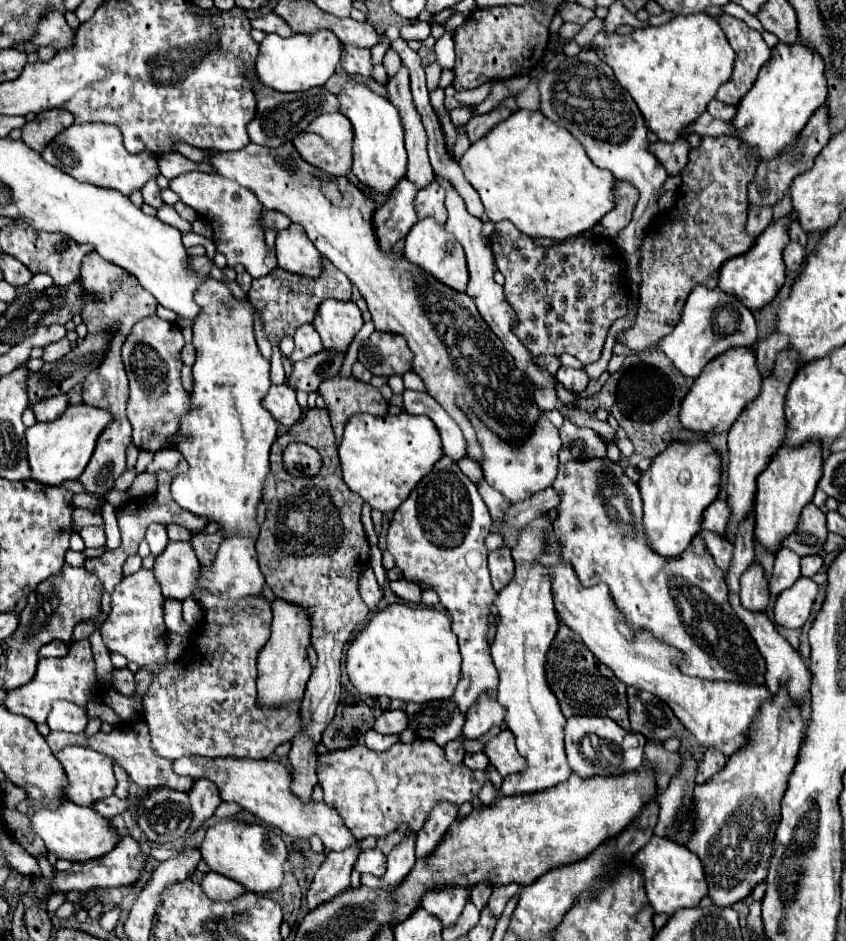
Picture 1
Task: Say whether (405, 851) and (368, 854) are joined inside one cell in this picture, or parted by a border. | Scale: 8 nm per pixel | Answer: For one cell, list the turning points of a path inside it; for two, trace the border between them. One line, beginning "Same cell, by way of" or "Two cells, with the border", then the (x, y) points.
Two cells, with the border (361, 874), (370, 873), (371, 875), (375, 875), (375, 877), (382, 877), (387, 870), (386, 856)

